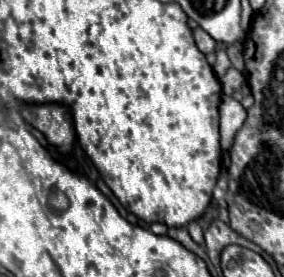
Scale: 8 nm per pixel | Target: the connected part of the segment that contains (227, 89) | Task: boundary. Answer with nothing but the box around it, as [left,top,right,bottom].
[220,68,244,95]

